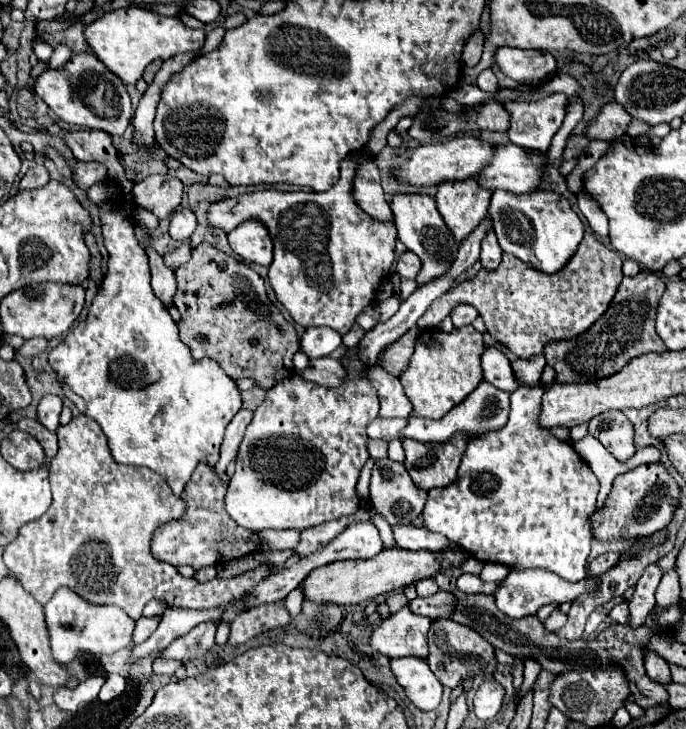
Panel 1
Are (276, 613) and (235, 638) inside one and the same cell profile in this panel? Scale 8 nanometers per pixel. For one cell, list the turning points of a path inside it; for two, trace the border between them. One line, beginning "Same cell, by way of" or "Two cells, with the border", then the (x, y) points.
Same cell, by way of (238, 623)

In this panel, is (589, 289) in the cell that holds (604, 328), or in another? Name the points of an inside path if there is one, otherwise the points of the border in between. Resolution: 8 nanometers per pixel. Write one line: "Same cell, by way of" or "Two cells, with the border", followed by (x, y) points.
Two cells, with the border (544, 354), (544, 348), (551, 341), (571, 340), (589, 330), (610, 307), (623, 277)

